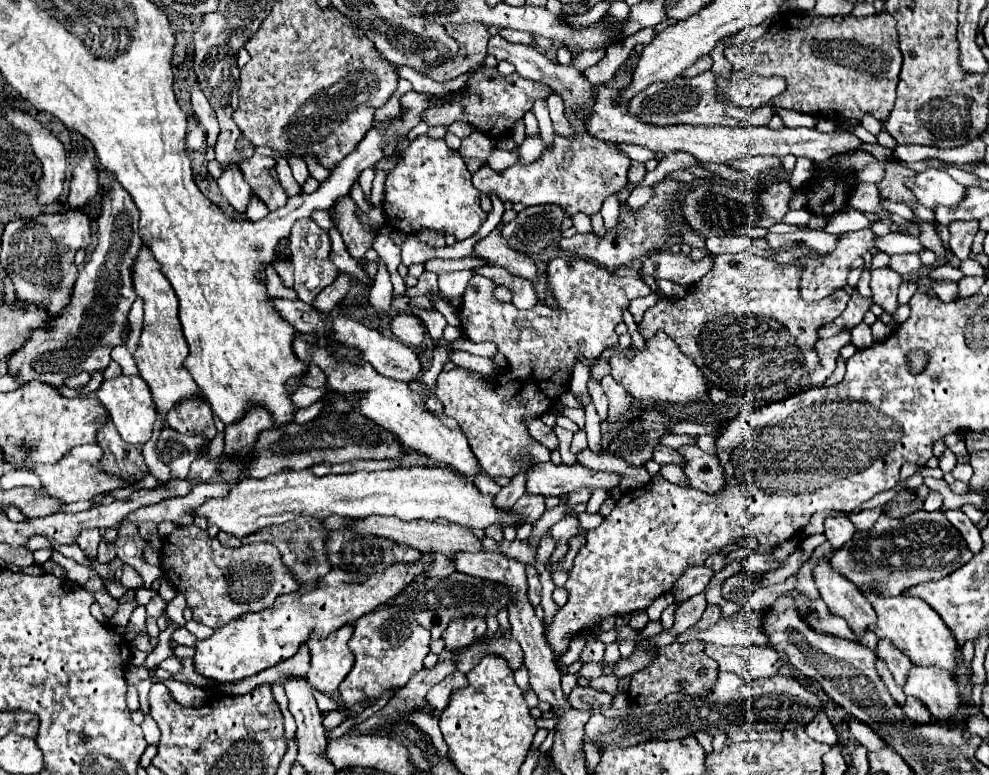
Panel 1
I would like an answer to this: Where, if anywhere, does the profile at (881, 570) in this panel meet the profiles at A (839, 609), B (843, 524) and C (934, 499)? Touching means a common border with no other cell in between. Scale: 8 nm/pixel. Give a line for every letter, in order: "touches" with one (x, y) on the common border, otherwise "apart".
A: touches (841, 574)
B: touches (847, 542)
C: touches (930, 511)

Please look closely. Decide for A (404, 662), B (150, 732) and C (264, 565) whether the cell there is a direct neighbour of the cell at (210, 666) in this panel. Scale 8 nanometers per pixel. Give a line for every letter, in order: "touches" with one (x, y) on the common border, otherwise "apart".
A: touches (372, 611)
B: apart
C: touches (267, 608)

